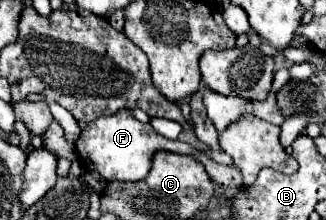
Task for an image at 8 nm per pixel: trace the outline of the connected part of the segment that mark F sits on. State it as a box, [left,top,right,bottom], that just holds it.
[76,110,196,182]

